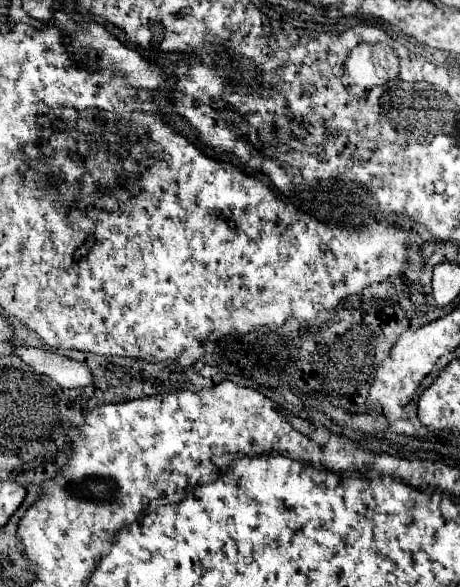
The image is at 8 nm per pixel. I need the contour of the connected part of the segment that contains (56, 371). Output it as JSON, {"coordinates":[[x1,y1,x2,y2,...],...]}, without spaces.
{"coordinates":[[18,346,16,354,26,364,30,364,38,374,50,376,62,388,72,390,72,388,82,388,82,386,94,386,94,374,82,362,70,360,56,352,48,352,40,348,24,348,24,346]]}

